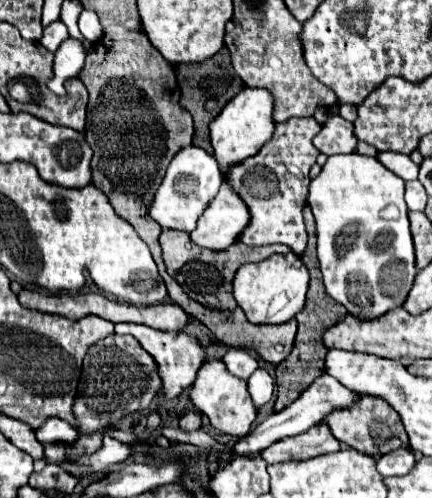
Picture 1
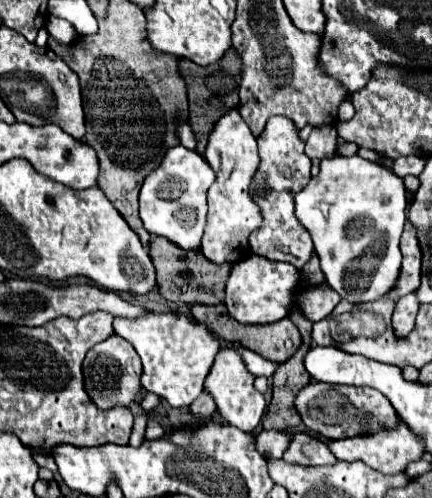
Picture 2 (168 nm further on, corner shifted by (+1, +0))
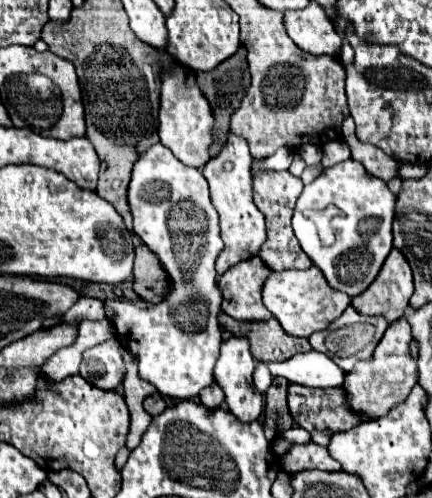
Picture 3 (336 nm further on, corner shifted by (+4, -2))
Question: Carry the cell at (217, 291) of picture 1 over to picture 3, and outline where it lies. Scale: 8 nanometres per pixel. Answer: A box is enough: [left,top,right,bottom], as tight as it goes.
[135,243,171,303]

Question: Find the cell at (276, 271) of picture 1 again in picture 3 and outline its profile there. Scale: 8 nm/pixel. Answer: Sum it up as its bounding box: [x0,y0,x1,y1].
[219,257,271,321]

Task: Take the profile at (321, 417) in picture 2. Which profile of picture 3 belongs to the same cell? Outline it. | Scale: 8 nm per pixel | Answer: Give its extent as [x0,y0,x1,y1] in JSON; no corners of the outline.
[289,385,363,433]

